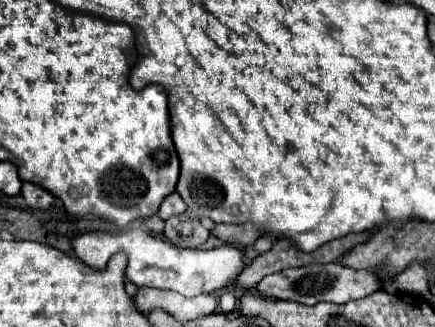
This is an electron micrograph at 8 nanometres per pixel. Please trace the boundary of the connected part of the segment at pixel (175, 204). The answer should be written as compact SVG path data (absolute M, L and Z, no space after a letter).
M179 193L167 195L167 197L163 199L161 207L159 207L159 215L161 215L163 219L169 219L169 217L173 217L173 215L177 215L177 213L183 213L183 211L185 211L185 201L181 199Z

